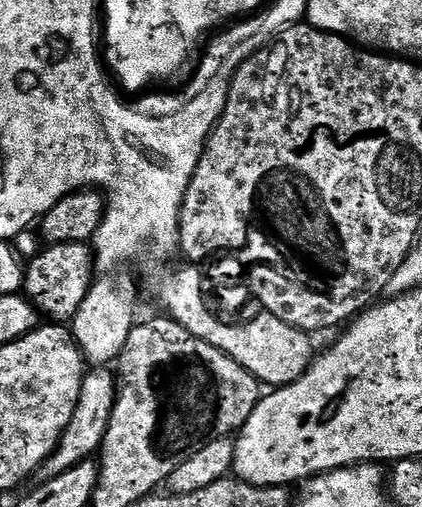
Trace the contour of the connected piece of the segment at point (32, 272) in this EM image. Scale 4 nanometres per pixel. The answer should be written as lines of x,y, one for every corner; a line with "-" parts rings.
69,241
66,245
52,245
43,248
43,253
38,253
25,266
24,276
21,281
21,288
24,290
24,297
39,314
46,313
51,322
70,323
73,322
80,303
88,295
92,284
90,277
90,265
92,269
92,253
85,244

